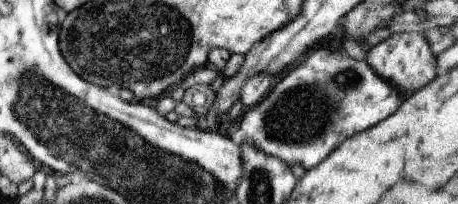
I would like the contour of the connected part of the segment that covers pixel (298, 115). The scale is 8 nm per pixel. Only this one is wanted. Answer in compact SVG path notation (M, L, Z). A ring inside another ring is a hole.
M316 46L297 65L275 79L272 90L261 102L243 110L240 129L245 134L245 142L253 148L283 160L291 168L301 164L307 171L327 159L339 144L357 132L363 132L391 116L405 99L406 95L397 92L397 88L379 76L366 60L355 60L340 47L329 50Z

